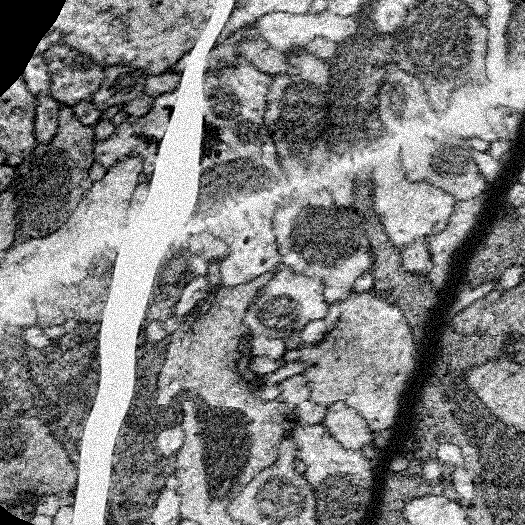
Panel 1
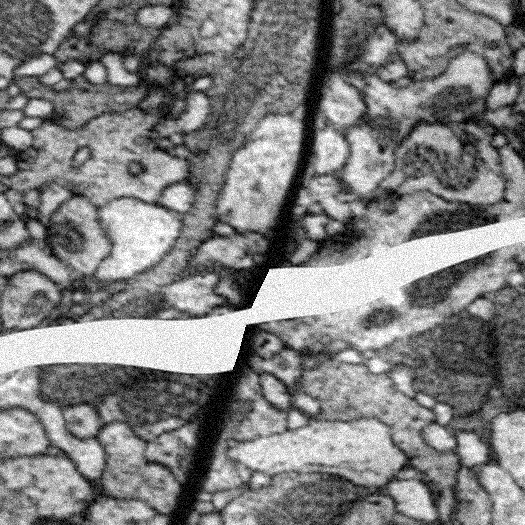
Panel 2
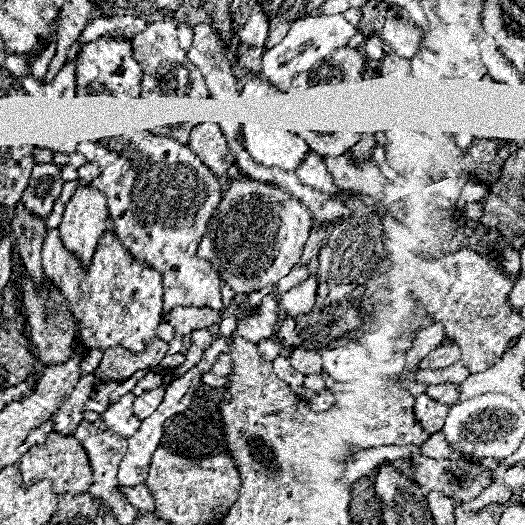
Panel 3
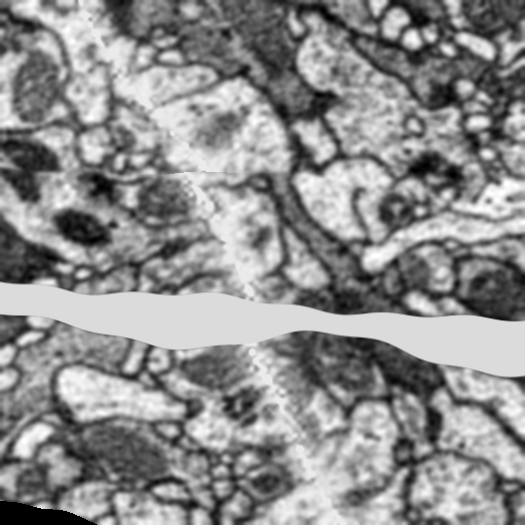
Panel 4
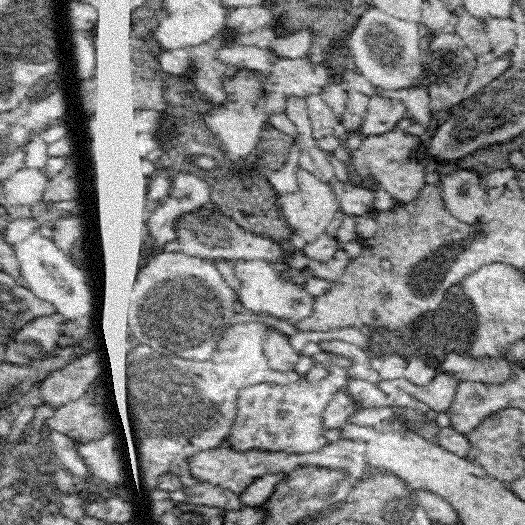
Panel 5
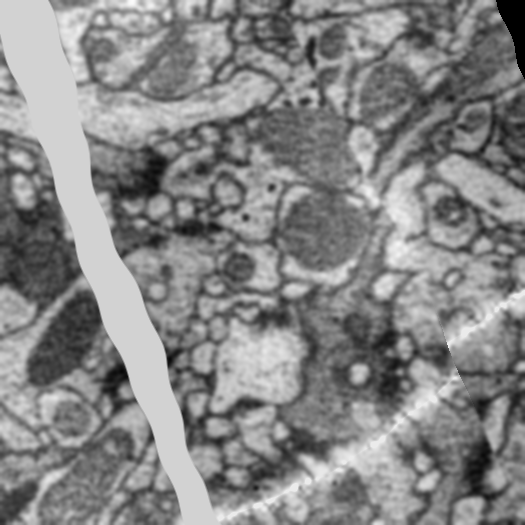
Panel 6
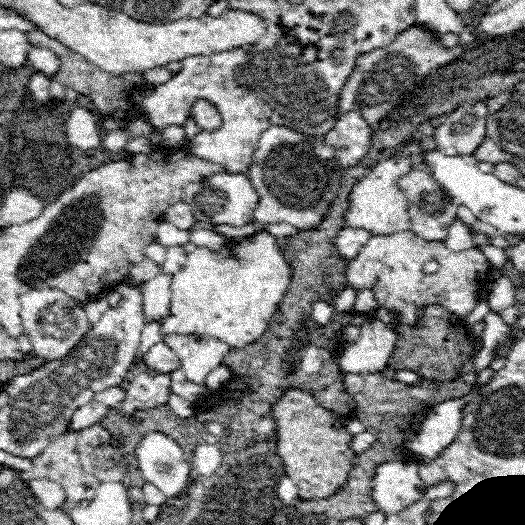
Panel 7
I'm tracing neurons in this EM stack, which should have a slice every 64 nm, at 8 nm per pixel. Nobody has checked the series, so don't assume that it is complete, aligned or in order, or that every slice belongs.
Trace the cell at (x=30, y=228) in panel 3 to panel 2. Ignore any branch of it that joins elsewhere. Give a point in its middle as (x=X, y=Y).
(x=212, y=524)

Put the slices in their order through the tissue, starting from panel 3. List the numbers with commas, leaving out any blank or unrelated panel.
3, 5, 6, 7, 1, 2, 4

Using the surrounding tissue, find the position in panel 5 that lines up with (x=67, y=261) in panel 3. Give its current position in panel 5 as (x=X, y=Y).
(x=259, y=480)

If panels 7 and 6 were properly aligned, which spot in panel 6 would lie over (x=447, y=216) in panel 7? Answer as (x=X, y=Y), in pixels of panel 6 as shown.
(x=466, y=221)

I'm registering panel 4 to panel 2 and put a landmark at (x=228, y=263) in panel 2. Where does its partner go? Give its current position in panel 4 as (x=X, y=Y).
(x=251, y=214)

